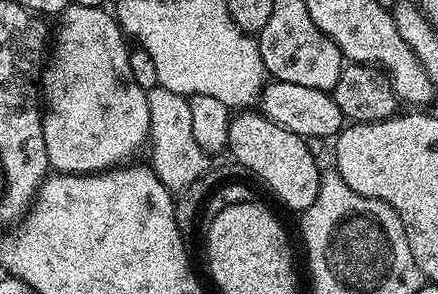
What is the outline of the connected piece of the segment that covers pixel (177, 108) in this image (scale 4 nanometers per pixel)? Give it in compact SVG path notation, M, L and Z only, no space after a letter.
M156 86L146 92L148 97L148 119L150 121L150 137L148 166L160 177L160 181L171 193L188 189L196 177L200 177L212 166L211 156L196 145L196 137L192 134L192 109L187 96L172 93L172 89Z

